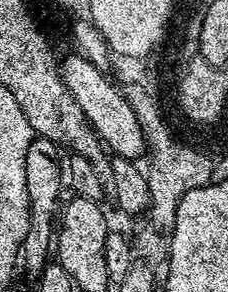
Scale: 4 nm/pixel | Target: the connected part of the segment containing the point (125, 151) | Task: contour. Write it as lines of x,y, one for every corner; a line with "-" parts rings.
78,56
62,58
58,66
59,75
62,77
68,91
77,99
81,111
87,117
87,122
93,127
93,131
99,136
100,141
115,157
125,157
128,159
139,159
144,156
147,148
146,139
137,119
137,111
129,103
126,92
122,88
118,89
110,81
108,74
101,69
83,67
79,73
81,61

